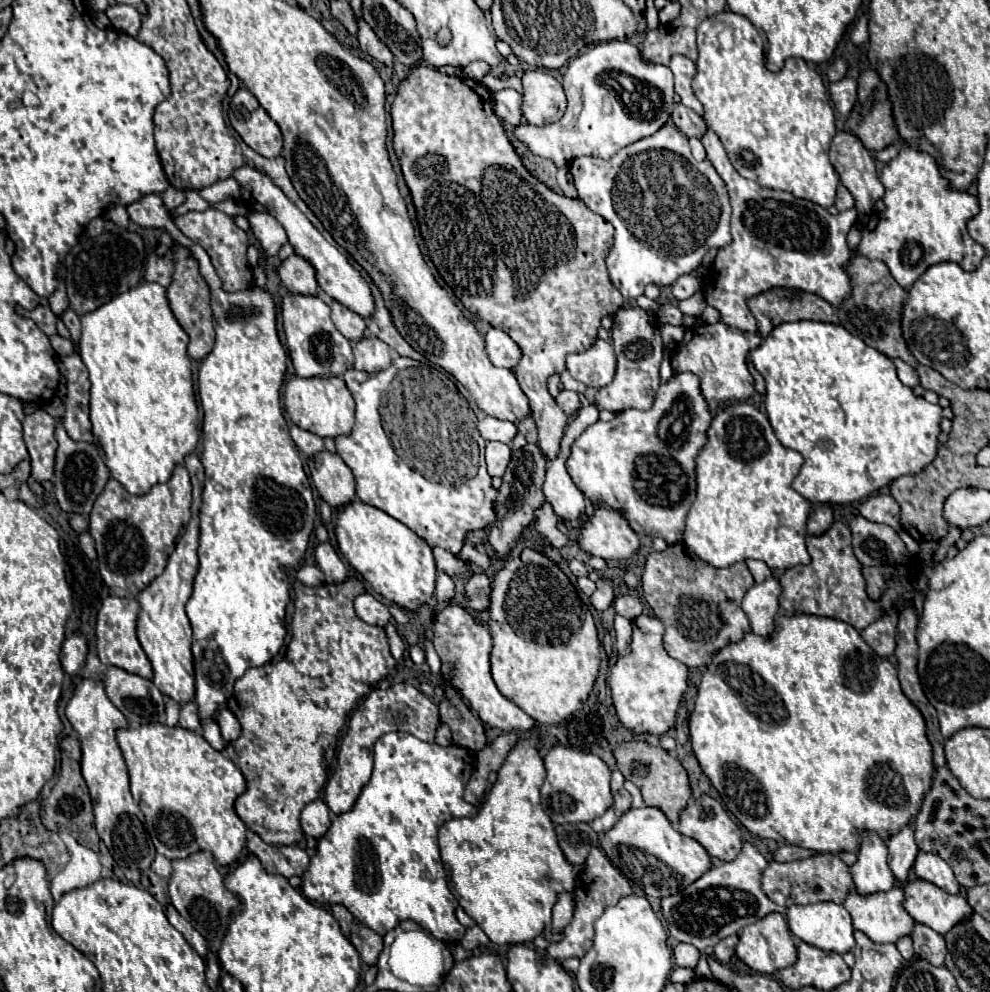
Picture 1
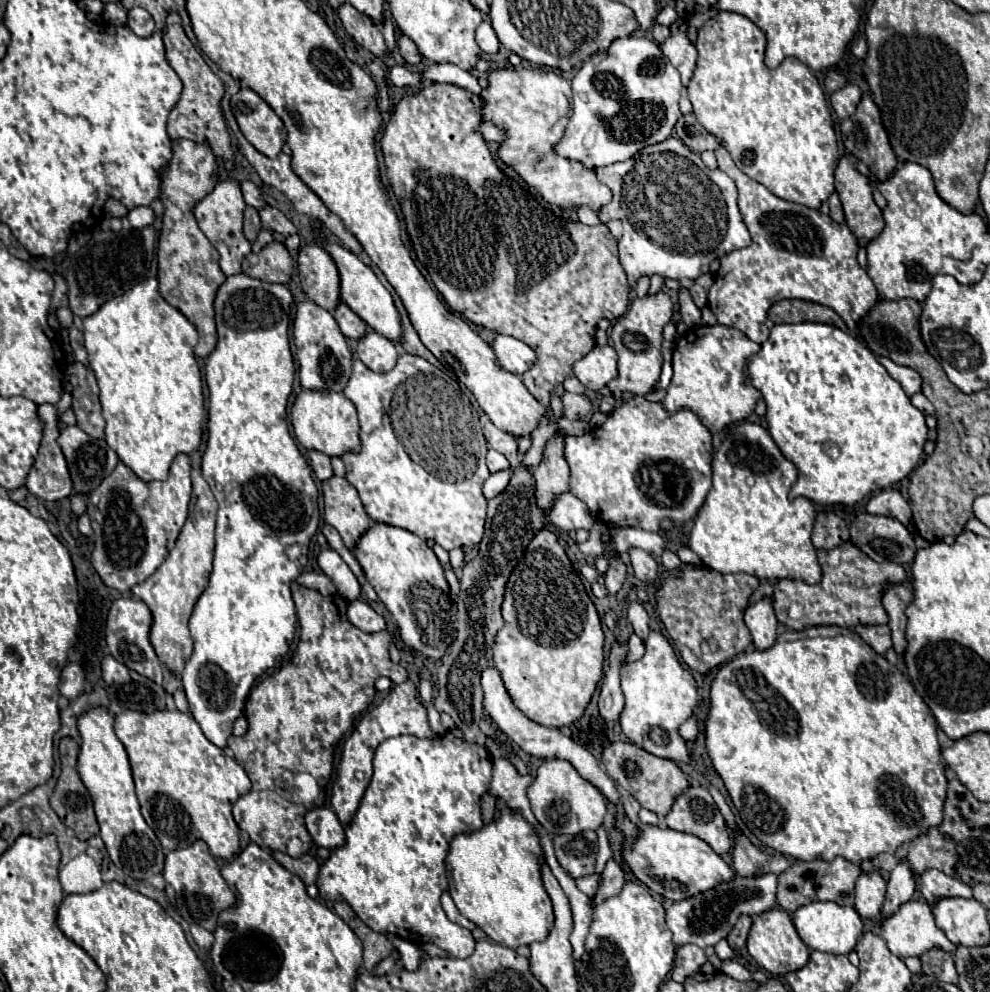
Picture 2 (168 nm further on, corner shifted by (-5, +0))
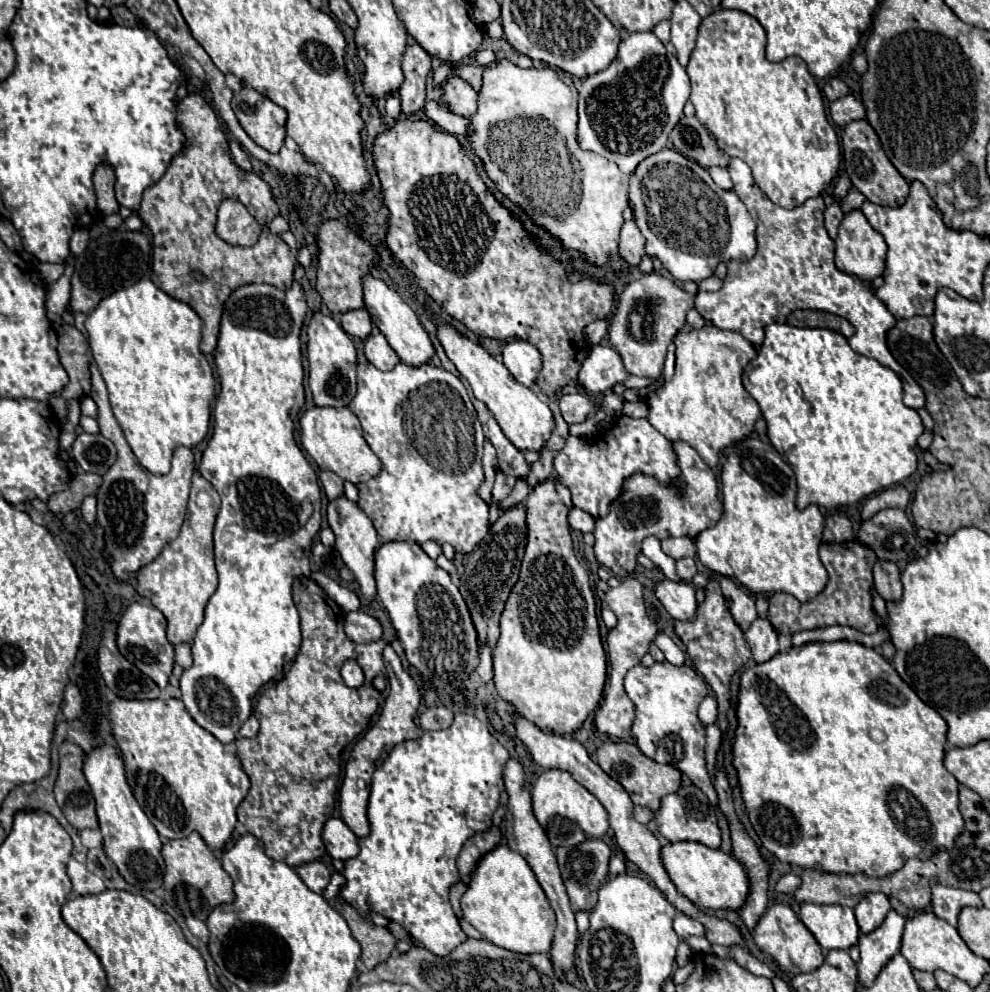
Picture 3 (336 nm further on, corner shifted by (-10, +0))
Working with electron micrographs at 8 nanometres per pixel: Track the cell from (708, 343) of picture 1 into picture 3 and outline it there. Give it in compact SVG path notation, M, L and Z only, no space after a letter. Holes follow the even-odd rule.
M704 326L676 336L676 372L672 380L648 398L650 424L672 442L688 442L700 458L716 468L722 448L746 438L762 416L756 400L742 386L746 364L758 354L756 346L736 332Z

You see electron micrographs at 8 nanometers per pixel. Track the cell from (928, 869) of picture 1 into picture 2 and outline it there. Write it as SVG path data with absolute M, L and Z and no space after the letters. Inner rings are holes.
M925 870L919 878L921 894L929 904L941 898L971 898L971 888L939 870Z

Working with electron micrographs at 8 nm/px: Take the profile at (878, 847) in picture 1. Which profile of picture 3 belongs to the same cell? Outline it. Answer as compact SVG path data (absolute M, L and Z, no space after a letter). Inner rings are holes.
M872 892L868 896L864 896L858 906L854 908L856 914L856 922L860 926L862 934L872 932L876 926L880 926L880 922L886 918L890 910L890 900L886 894L882 892Z

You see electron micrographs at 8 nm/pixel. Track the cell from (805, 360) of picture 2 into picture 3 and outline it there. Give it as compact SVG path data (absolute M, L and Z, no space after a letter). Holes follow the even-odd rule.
M770 324L766 326L766 340L758 350L758 356L750 362L750 366L744 370L744 388L748 390L748 394L758 402L766 424L768 424L768 438L772 442L772 446L780 452L780 456L790 464L790 468L796 474L798 480L798 496L796 496L796 506L800 510L804 510L810 504L822 506L822 508L836 508L836 506L850 506L856 504L864 498L868 498L874 492L880 492L892 484L900 484L902 480L906 480L918 466L918 436L924 432L922 420L918 416L916 410L904 406L902 402L902 380L898 378L898 374L894 370L888 370L888 366L876 362L874 358L866 358L862 354L856 354L848 340L836 332L836 330L828 330L828 328L796 328L790 324Z

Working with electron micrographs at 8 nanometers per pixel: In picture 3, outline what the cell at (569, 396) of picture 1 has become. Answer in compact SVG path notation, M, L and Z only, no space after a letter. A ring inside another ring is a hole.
M564 394L560 396L560 412L568 424L578 424L592 412L592 400L586 394Z

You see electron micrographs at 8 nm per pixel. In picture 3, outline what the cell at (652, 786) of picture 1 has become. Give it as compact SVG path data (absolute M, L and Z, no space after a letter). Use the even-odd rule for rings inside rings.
M606 742L598 748L596 752L598 756L598 764L600 768L610 776L614 778L616 782L620 782L626 792L630 794L632 802L638 804L638 806L646 806L650 808L652 812L656 812L660 808L660 802L666 794L672 794L676 792L680 786L682 786L682 774L680 770L676 770L674 766L670 764L660 764L648 756L644 756L636 744L630 744L630 742Z

